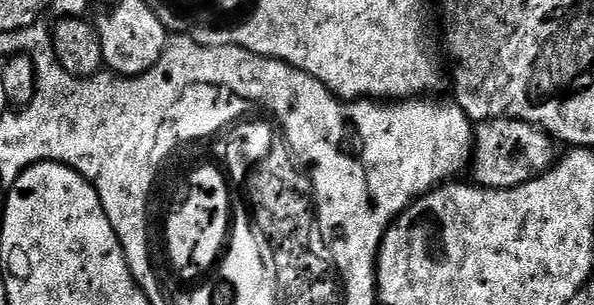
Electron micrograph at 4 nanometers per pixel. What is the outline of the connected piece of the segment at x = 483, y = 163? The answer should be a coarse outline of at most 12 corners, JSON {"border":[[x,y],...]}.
{"border":[[536,123],[474,127],[472,181],[508,190],[550,170],[556,141]]}

